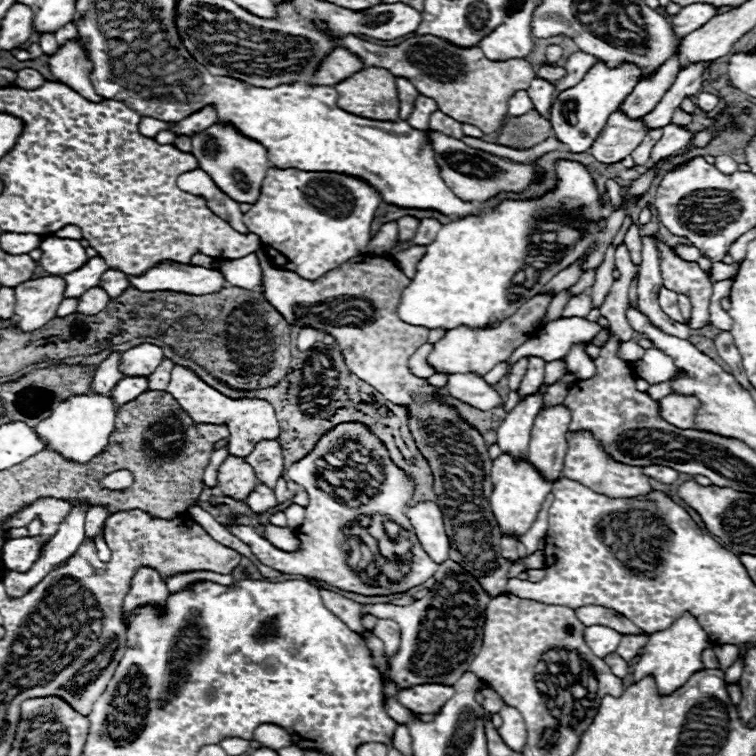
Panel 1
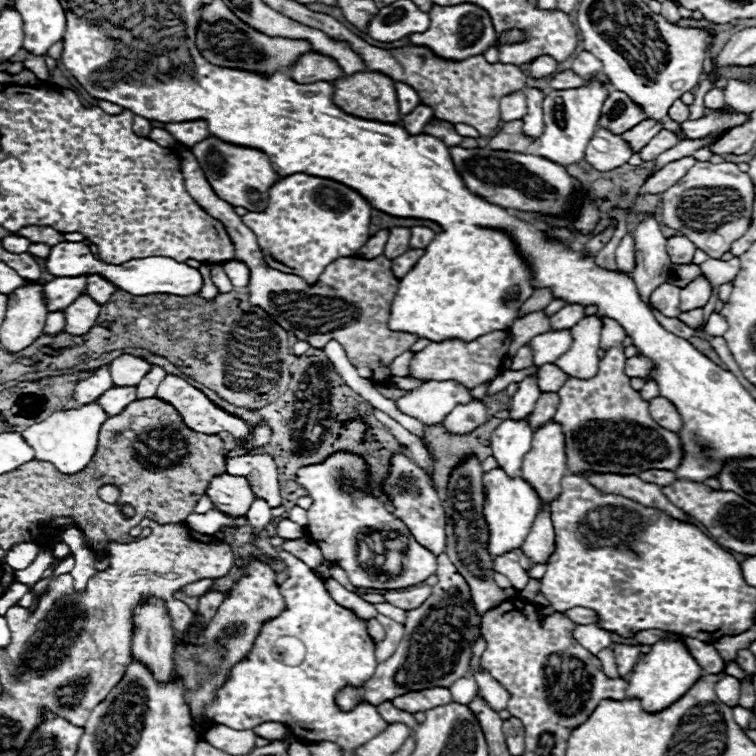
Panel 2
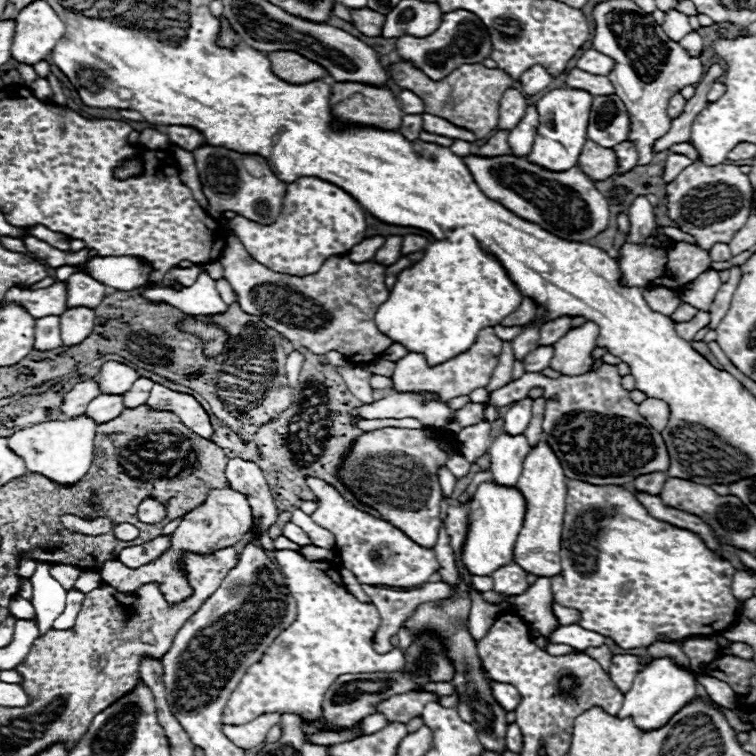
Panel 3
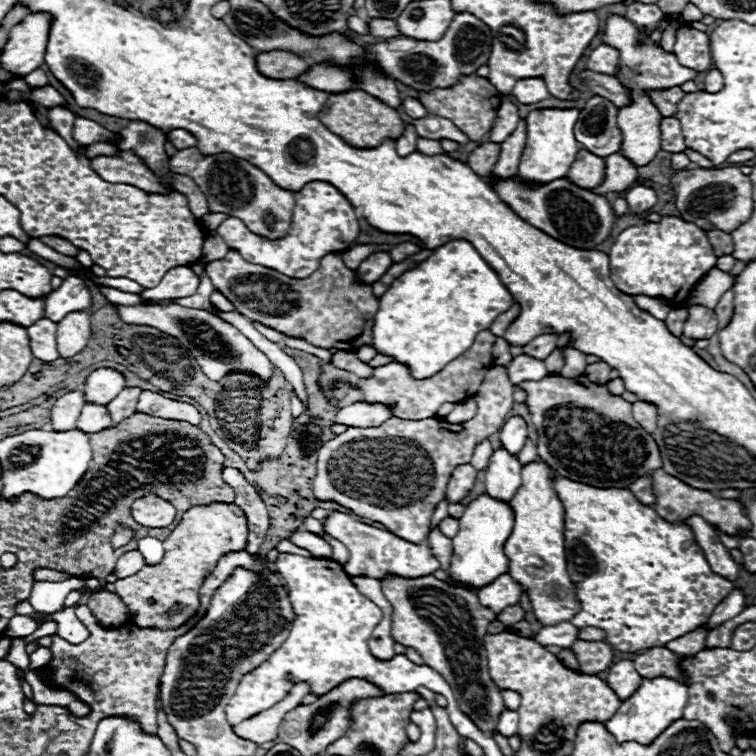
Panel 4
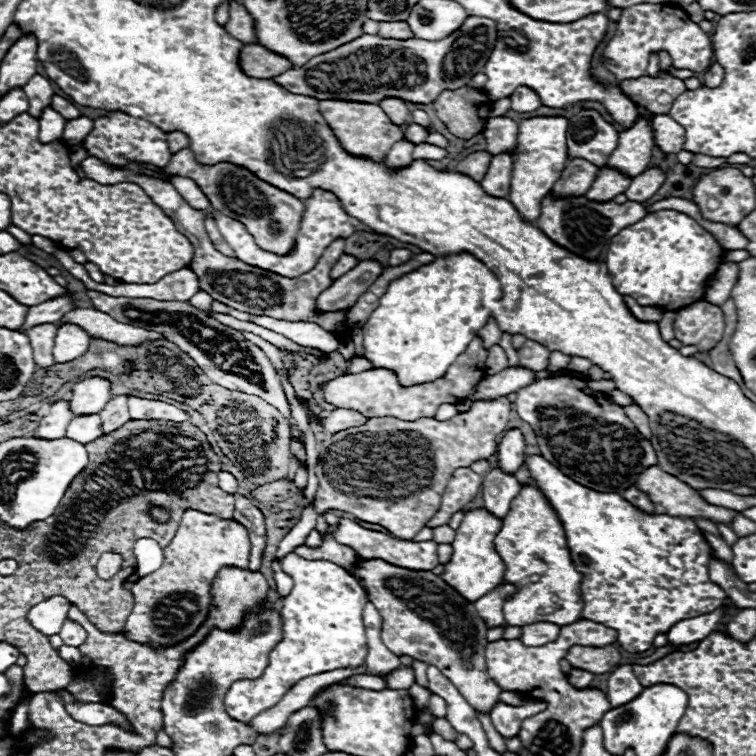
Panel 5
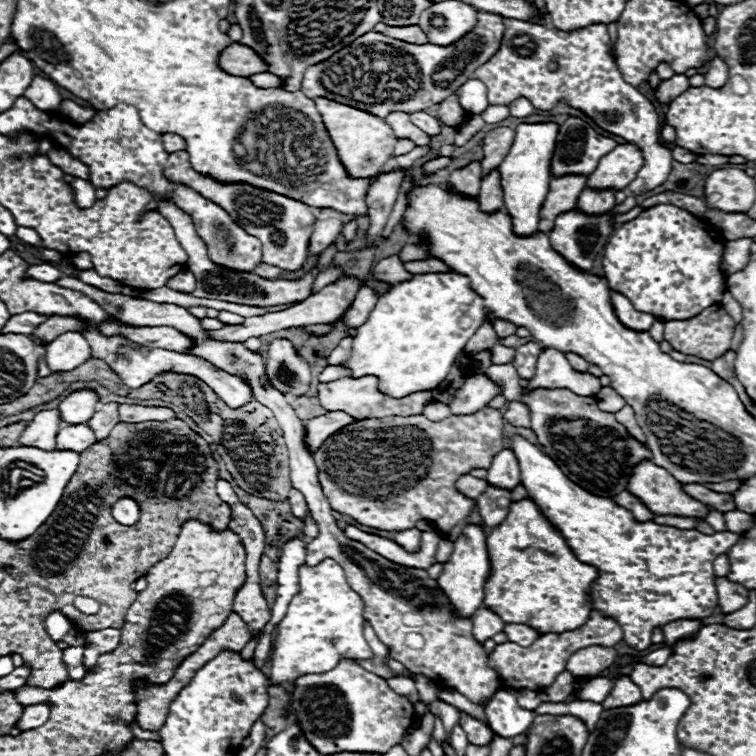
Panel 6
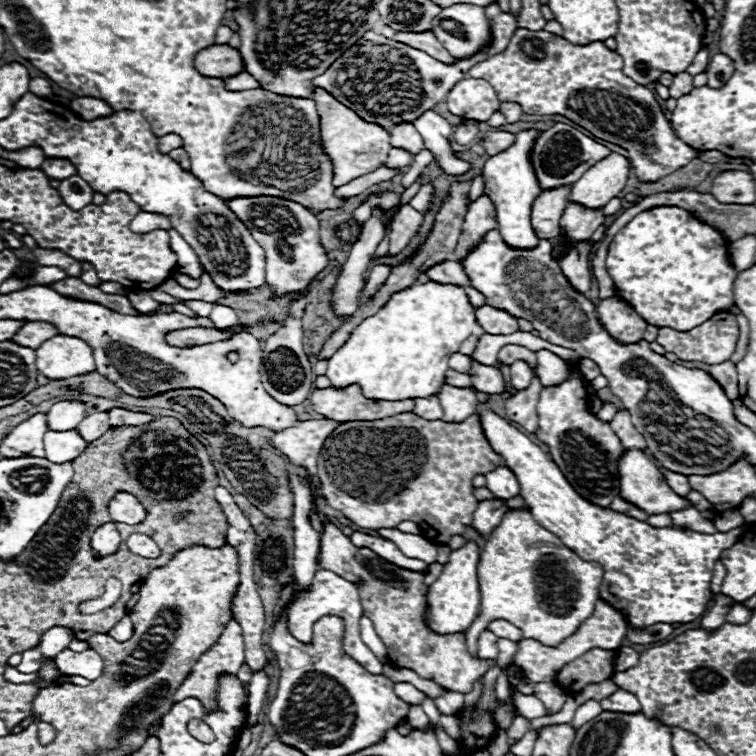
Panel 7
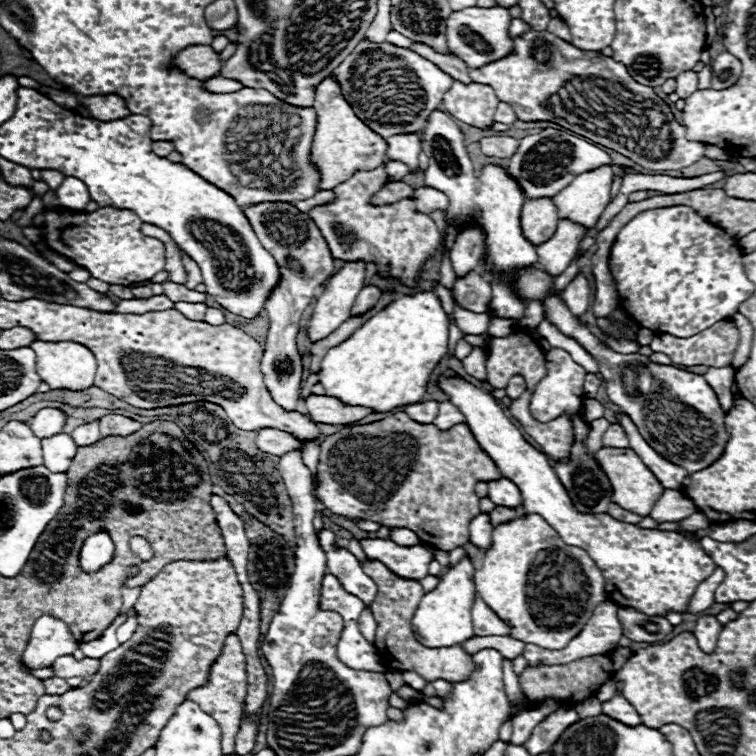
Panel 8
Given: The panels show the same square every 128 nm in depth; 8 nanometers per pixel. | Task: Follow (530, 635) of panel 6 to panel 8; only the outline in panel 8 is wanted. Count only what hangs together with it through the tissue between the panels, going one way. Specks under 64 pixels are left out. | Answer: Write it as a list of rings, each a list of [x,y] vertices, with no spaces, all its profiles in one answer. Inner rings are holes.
[[[480,596],[474,598],[472,604],[472,624],[474,624],[474,634],[476,636],[508,636],[510,626],[500,620]]]

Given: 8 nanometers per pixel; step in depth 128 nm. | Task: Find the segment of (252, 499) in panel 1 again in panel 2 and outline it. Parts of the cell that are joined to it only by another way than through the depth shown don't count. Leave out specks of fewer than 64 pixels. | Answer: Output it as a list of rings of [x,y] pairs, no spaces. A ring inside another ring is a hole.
[[[254,500],[252,508],[250,508],[250,514],[248,514],[248,522],[250,526],[254,528],[254,532],[262,532],[266,530],[266,524],[270,522],[270,506],[264,502],[264,500]]]

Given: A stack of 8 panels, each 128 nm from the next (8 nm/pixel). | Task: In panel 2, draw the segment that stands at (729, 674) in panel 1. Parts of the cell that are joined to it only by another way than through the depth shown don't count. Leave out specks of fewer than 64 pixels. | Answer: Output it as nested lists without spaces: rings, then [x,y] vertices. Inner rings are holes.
[[[724,676],[716,682],[714,692],[718,694],[718,698],[724,704],[734,708],[734,706],[738,706],[738,698],[740,698],[740,682],[734,676]]]

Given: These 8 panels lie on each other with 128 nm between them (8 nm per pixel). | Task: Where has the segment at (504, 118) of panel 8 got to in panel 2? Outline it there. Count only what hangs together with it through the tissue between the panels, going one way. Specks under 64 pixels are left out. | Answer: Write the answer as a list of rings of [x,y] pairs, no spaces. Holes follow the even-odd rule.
[[[540,56],[538,60],[532,62],[528,74],[530,74],[532,78],[550,78],[550,76],[554,76],[556,66],[558,66],[558,64],[554,62],[554,58],[550,58],[550,56]]]

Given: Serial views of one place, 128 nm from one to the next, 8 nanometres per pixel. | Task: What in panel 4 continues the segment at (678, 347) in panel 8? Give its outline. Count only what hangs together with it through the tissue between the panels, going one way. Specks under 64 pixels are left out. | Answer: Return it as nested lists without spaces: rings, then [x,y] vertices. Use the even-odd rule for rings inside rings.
[[[690,304],[682,334],[686,338],[692,338],[692,340],[706,340],[706,338],[712,338],[716,332],[718,332],[716,312],[706,308],[706,306]]]

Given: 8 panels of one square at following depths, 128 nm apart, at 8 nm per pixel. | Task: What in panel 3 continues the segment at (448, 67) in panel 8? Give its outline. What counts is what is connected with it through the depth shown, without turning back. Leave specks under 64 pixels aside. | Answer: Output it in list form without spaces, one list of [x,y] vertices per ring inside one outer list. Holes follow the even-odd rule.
[[[362,8],[362,10],[350,10],[352,14],[352,22],[354,26],[366,34],[366,36],[382,36],[382,26],[386,22],[386,16],[370,10],[370,8]]]

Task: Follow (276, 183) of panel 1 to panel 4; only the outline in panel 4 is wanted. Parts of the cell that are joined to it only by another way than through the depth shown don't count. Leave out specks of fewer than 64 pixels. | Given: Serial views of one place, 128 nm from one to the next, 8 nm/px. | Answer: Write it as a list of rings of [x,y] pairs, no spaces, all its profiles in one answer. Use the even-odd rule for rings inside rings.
[[[310,182],[296,196],[296,208],[292,216],[292,228],[282,240],[262,240],[254,232],[246,228],[246,224],[234,216],[228,216],[220,226],[218,234],[236,250],[246,262],[260,264],[264,268],[272,268],[290,278],[306,278],[318,270],[320,260],[328,252],[348,250],[350,244],[358,238],[358,220],[354,216],[352,204],[346,196],[326,182]]]

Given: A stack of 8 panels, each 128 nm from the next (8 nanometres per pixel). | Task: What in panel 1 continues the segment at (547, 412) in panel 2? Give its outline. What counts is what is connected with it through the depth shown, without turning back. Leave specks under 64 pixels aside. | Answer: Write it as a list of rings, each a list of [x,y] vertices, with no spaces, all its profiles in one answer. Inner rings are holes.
[[[568,372],[558,384],[548,386],[546,388],[546,394],[544,394],[544,406],[558,406],[558,404],[562,404],[564,398],[566,398],[566,392],[570,390],[570,386],[574,382],[576,382],[576,376]]]

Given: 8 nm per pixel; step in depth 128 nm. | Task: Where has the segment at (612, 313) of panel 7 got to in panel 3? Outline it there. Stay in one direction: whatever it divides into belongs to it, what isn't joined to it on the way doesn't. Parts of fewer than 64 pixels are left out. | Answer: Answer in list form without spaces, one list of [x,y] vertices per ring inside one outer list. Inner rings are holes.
[[[656,286],[644,288],[644,300],[652,310],[656,310],[664,316],[670,316],[680,304],[680,298],[676,292],[668,290],[668,288],[656,288]]]

